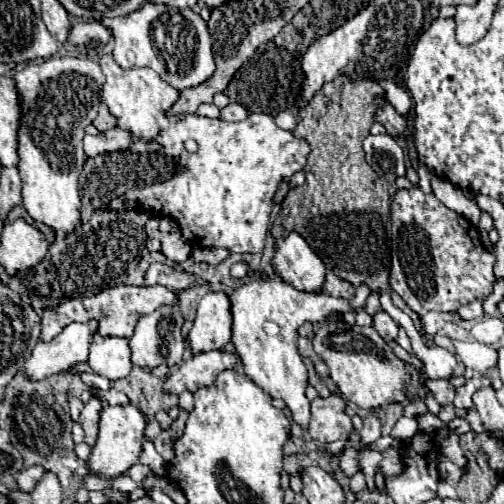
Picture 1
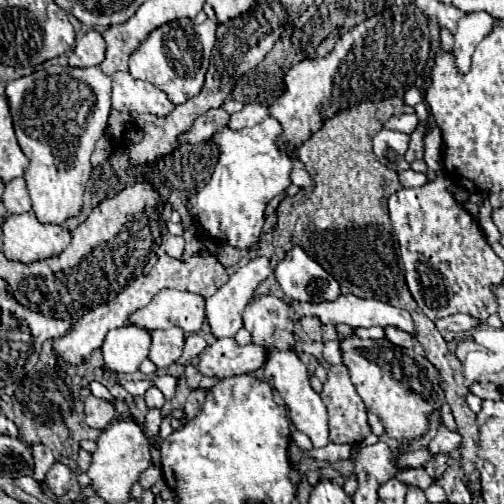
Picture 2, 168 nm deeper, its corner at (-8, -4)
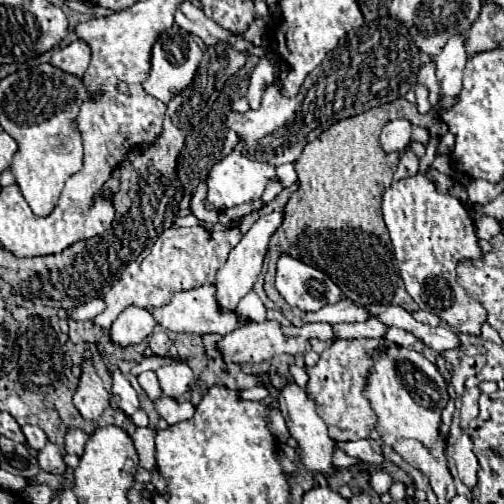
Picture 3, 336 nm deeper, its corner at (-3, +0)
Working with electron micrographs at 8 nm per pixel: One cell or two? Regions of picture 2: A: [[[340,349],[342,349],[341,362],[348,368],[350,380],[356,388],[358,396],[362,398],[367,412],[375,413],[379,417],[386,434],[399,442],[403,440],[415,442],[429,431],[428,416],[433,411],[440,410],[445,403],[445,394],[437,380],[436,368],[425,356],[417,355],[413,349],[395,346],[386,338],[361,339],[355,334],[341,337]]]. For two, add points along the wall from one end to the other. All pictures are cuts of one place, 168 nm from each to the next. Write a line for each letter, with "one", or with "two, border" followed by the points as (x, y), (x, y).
A: one

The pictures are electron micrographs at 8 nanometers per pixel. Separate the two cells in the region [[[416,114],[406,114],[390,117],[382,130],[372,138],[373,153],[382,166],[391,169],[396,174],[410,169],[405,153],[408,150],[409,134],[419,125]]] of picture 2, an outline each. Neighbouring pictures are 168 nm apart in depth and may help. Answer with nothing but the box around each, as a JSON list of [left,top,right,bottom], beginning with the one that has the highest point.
[[382,114,419,133],[372,128,410,174]]

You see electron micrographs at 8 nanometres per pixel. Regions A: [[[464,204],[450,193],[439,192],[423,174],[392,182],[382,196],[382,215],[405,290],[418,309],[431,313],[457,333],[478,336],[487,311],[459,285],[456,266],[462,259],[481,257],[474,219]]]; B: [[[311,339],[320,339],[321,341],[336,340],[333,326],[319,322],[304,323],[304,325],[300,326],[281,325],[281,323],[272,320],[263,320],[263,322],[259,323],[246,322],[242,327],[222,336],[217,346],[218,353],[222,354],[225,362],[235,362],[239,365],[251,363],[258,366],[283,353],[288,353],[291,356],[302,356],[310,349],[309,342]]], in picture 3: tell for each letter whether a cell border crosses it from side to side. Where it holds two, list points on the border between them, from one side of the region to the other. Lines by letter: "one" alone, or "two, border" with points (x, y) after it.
A: one
B: one

